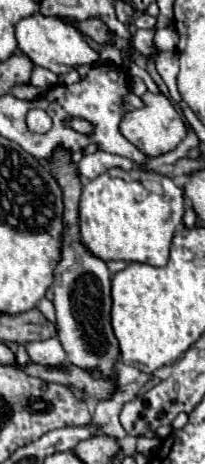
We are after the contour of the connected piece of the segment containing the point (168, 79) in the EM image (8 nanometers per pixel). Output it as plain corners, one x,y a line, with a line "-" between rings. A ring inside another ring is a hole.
176,51
160,53
160,55
158,55
158,59
156,59
156,69
158,69
160,77
164,79
164,83
168,85
172,99
180,101
180,95
178,95
178,91
176,91
176,83
174,83
174,77
176,77
176,73
178,73
178,59
176,59

